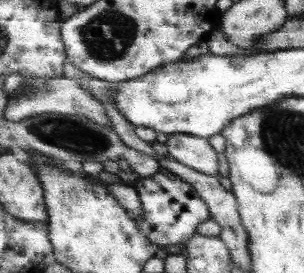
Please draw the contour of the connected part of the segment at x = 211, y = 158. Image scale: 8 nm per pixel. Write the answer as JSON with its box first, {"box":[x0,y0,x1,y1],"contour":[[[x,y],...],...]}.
{"box":[166,134,219,176],"contour":[[[187,134],[169,135],[166,147],[177,161],[201,173],[219,176],[219,153],[207,138]]]}

